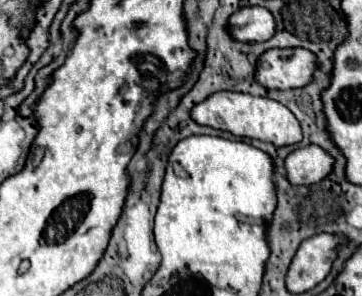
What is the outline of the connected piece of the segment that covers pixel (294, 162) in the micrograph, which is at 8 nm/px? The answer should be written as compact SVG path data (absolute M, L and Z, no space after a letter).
M319 145L295 149L285 159L287 177L293 185L313 185L323 181L333 171L333 165L335 159Z

